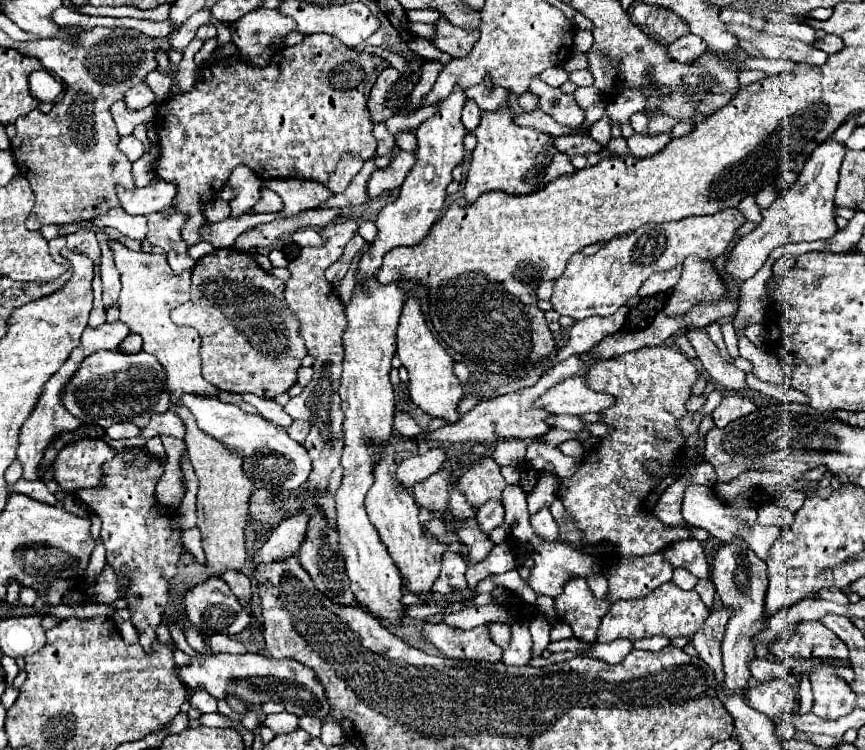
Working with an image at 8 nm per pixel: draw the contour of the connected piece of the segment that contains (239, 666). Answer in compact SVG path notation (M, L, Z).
M199 653L191 657L187 665L179 667L179 677L189 687L189 691L205 689L209 695L221 701L225 701L227 695L233 695L235 699L241 699L253 707L253 705L263 705L269 699L277 699L285 705L289 713L309 715L317 719L321 719L329 711L323 687L317 681L315 673L293 659L277 661L273 657L265 657L259 653L243 653L243 655Z

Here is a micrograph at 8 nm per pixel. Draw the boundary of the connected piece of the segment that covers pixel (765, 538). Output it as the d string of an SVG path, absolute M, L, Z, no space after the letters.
M693 485L689 489L685 489L685 497L683 497L683 519L689 523L689 525L695 525L695 527L701 527L705 529L707 533L711 533L713 537L717 537L719 541L725 541L729 543L735 535L739 535L741 539L747 541L749 549L753 553L757 553L759 558L767 560L769 557L769 547L773 545L773 537L779 535L779 527L771 525L771 527L763 527L755 521L755 509L753 507L731 507L731 505L725 505L721 503L713 491L705 485Z

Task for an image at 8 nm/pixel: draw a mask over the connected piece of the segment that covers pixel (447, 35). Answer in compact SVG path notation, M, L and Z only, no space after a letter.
M439 19L437 23L437 37L433 41L433 45L445 53L449 53L451 57L465 57L473 45L479 39L479 31L467 31L461 27L453 27L447 19Z

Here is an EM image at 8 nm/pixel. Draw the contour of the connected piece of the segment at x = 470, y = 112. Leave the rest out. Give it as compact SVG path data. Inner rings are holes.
M467 99L465 107L463 107L463 125L465 125L469 131L473 131L473 129L479 125L479 115L481 115L481 111L479 111L477 103L475 103L473 99Z

